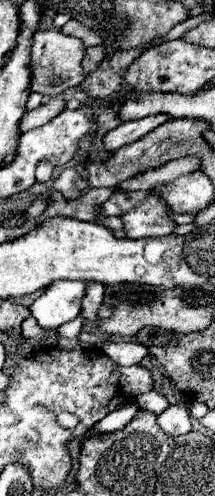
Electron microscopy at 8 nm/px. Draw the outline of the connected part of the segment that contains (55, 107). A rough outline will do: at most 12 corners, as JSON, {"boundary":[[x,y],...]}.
{"boundary":[[48,99],[24,115],[20,131],[52,121],[64,111],[64,99]]}

